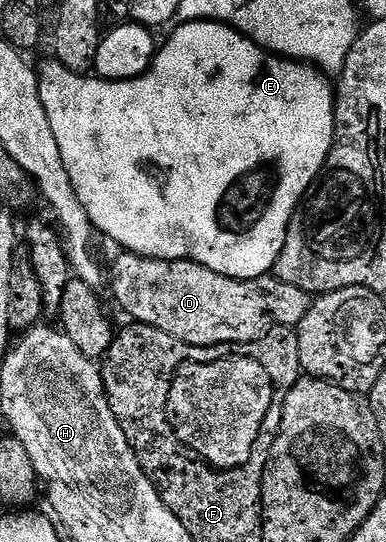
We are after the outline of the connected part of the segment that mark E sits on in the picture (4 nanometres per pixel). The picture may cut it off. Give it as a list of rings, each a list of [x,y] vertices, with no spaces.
[[[196,19],[179,22],[174,29],[167,37],[166,44],[157,48],[150,68],[136,79],[112,80],[89,74],[78,75],[82,73],[61,61],[49,61],[42,68],[39,66],[36,74],[40,101],[44,105],[48,125],[52,127],[52,137],[56,139],[74,195],[99,236],[107,235],[112,242],[122,246],[119,248],[123,252],[131,255],[153,259],[191,259],[193,263],[204,265],[230,279],[255,279],[273,272],[274,262],[282,252],[290,219],[306,196],[306,190],[324,170],[326,154],[334,143],[335,88],[326,84],[327,76],[323,72],[305,63],[263,51],[227,23]]]

